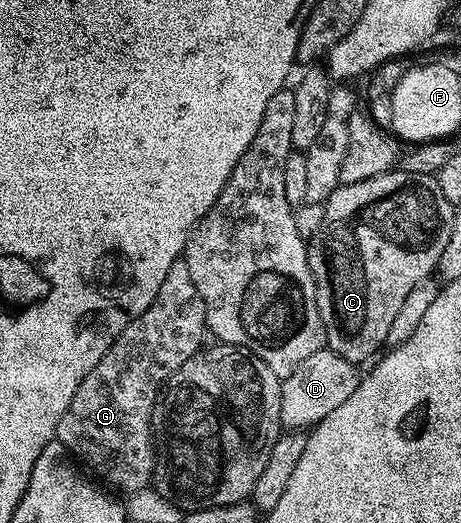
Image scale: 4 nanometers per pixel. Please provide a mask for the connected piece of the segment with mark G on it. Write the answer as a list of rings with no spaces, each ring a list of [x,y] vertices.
[[[181,258],[174,262],[174,266],[170,266],[170,270],[166,270],[166,278],[162,278],[162,286],[154,302],[150,302],[150,306],[143,314],[135,316],[120,331],[119,338],[110,345],[107,354],[98,362],[98,366],[94,366],[82,378],[66,414],[62,414],[58,422],[55,439],[65,444],[69,453],[81,465],[84,463],[93,472],[91,473],[93,477],[101,476],[109,489],[117,488],[112,490],[124,494],[147,489],[152,478],[154,463],[152,408],[156,404],[157,396],[167,384],[168,377],[173,376],[194,353],[201,351],[205,343],[204,336],[206,337],[204,303],[194,286],[194,280],[190,278],[186,262]]]

